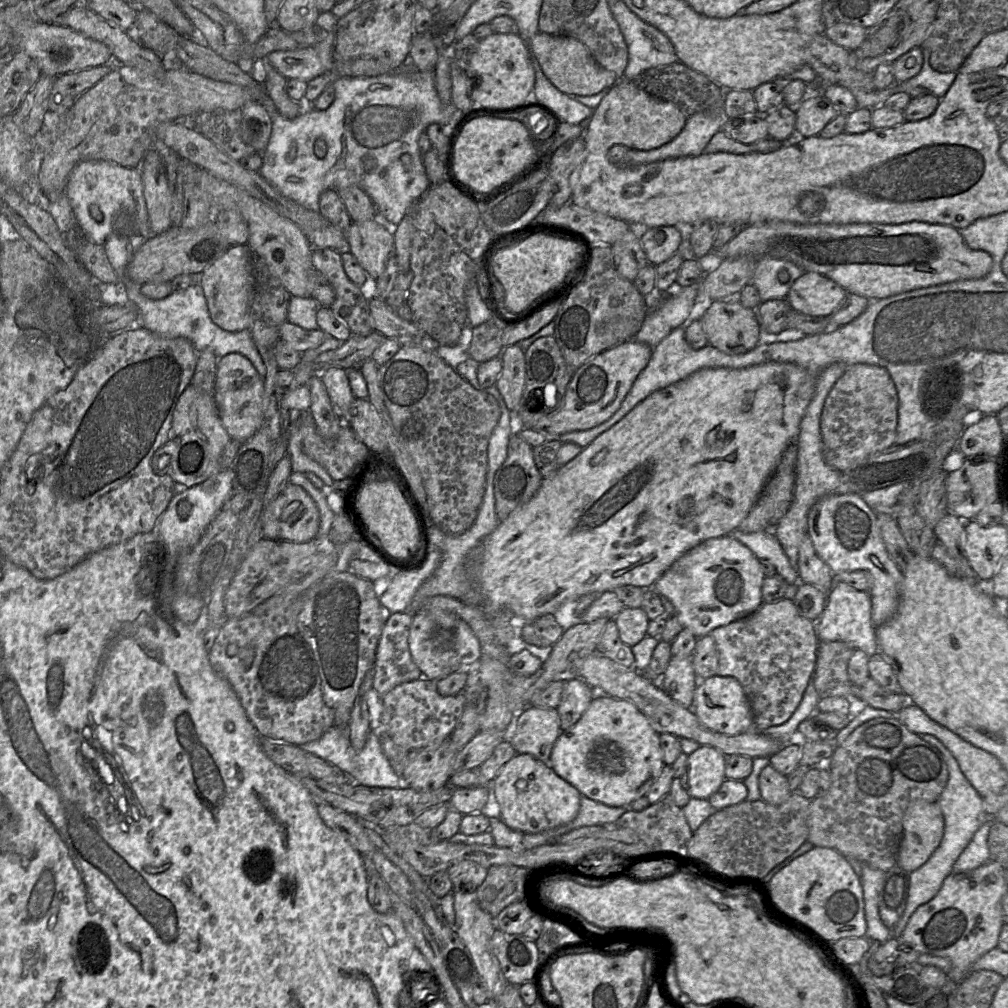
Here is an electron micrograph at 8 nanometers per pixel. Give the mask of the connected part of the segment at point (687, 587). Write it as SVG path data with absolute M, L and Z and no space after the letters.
M732 535L711 538L698 544L678 558L654 583L653 589L671 601L683 628L697 638L706 636L717 627L754 613L764 603L762 584L765 578L759 559Z

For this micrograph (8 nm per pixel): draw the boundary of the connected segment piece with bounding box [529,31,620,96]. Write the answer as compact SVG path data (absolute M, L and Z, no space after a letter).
M539 31L530 40L529 49L549 81L568 95L595 95L611 88L620 79L614 72L600 66L582 42L569 36L556 36Z

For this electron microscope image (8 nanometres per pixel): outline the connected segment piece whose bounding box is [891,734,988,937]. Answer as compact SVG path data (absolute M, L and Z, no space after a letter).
M923 734L919 736L922 740L939 750L948 768L949 778L947 785L937 800L944 817L944 835L940 845L928 861L909 874L909 890L906 907L897 924L891 929L892 937L900 937L916 908L936 896L944 879L951 874L954 863L960 854L970 843L976 831L988 820L988 815L984 811L983 798L964 776L950 751L941 741L932 735Z

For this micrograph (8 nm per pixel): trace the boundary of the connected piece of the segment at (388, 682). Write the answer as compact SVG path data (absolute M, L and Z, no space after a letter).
M413 612L388 613L375 654L373 688L382 697L396 686L422 678L422 673L412 659L409 633Z

